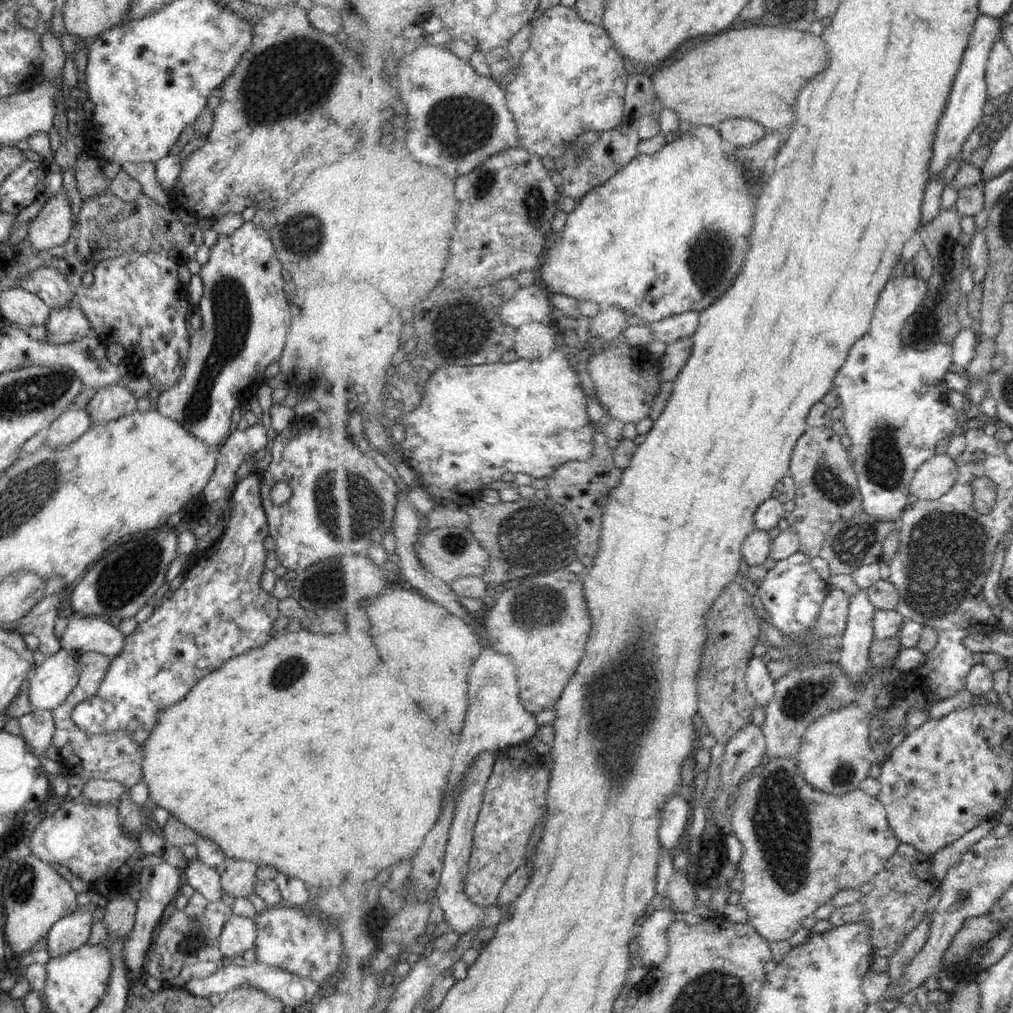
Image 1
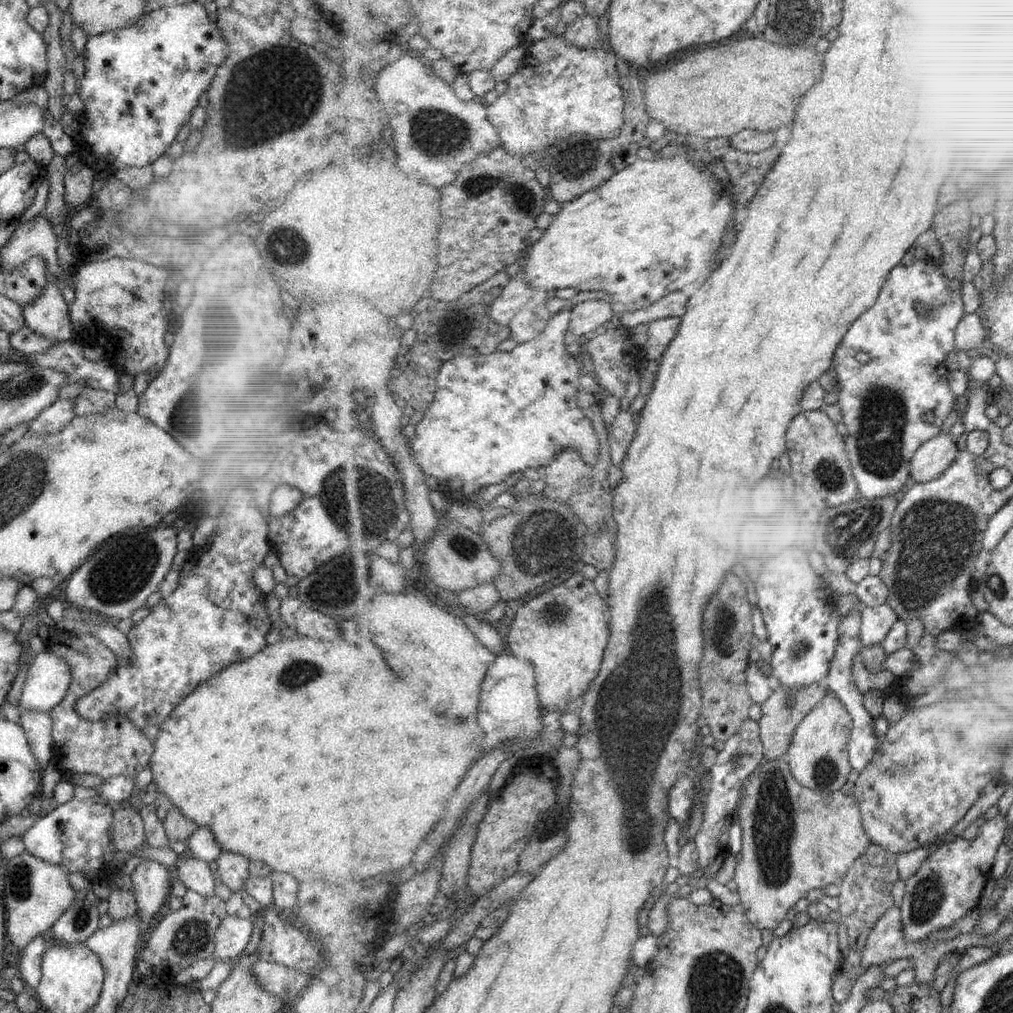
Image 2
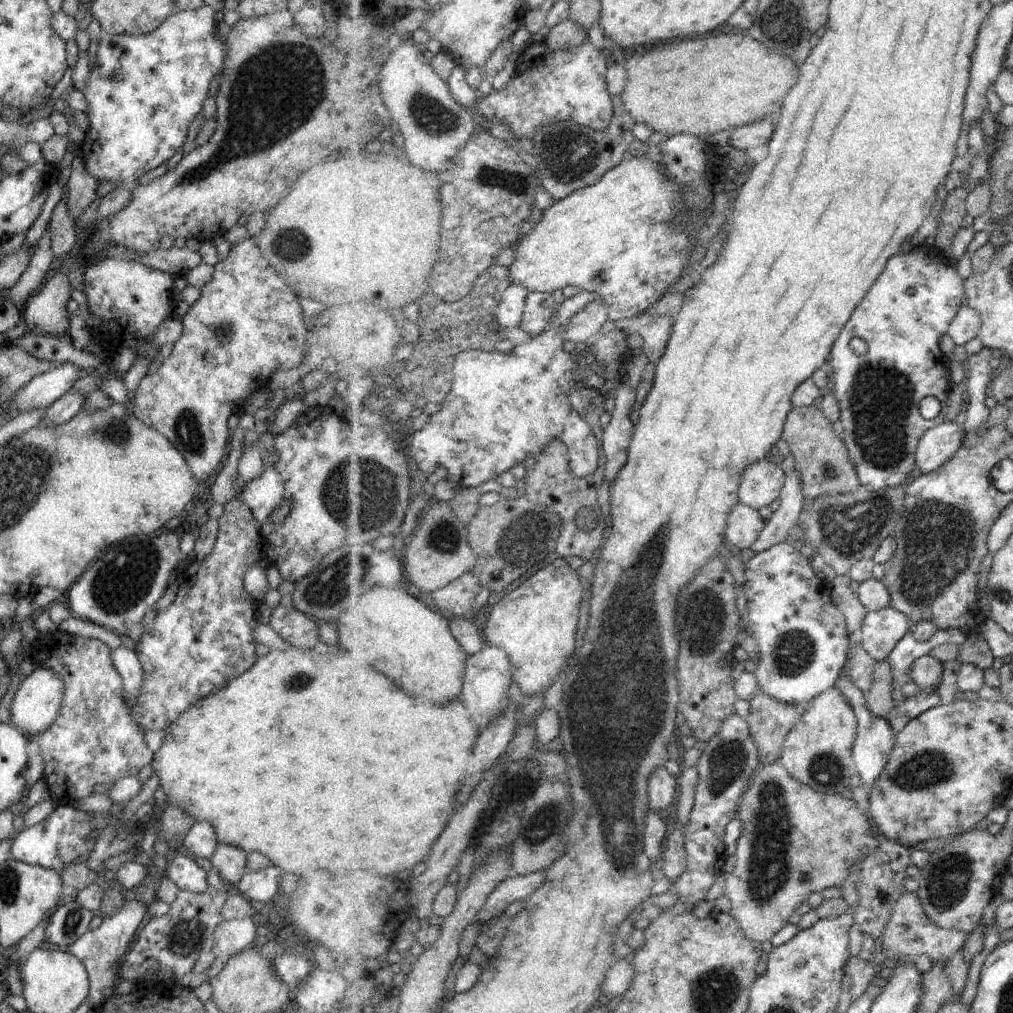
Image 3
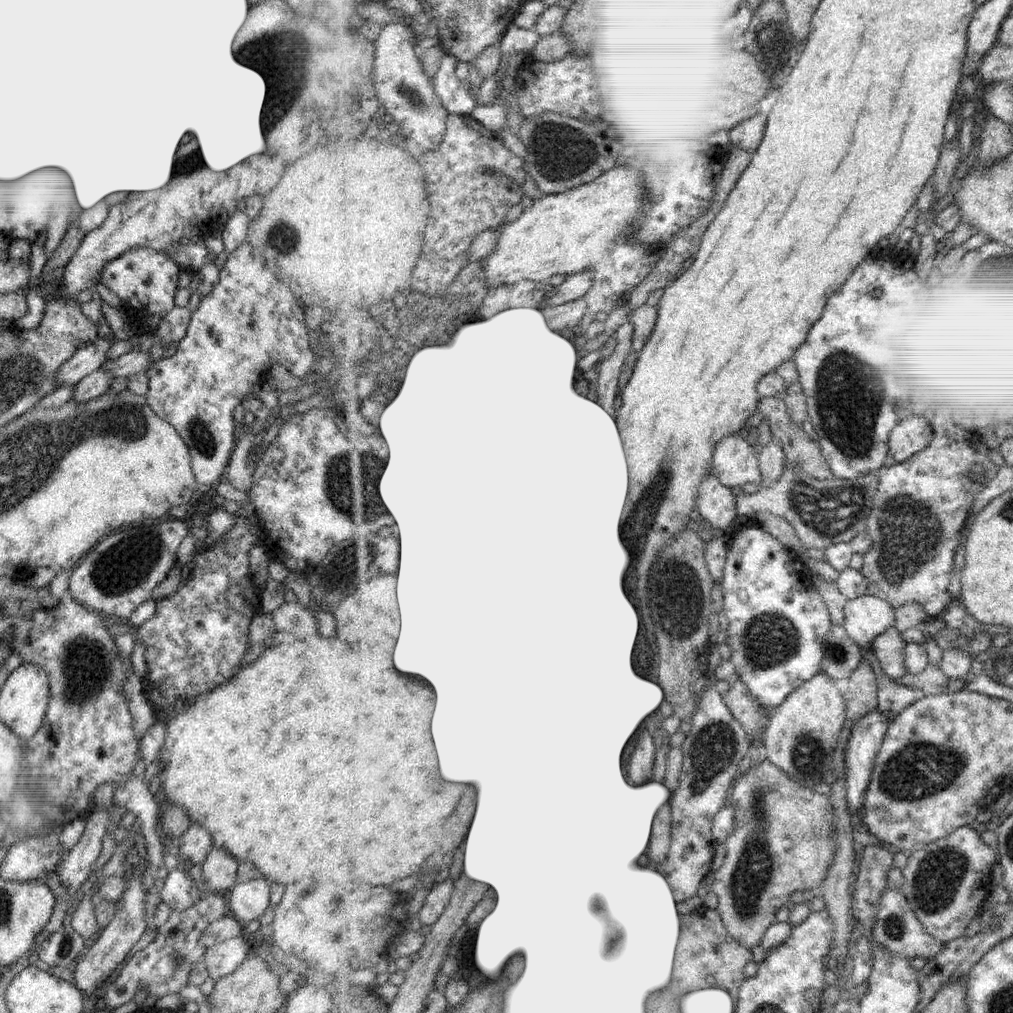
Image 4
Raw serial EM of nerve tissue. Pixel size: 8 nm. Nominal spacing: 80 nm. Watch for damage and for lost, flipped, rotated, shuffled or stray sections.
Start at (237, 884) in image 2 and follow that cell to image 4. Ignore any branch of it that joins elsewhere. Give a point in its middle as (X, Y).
(220, 872)

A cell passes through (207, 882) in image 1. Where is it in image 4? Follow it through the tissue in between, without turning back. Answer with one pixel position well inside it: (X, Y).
(178, 892)

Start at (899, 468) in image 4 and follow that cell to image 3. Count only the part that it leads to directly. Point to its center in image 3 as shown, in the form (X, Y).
(942, 538)

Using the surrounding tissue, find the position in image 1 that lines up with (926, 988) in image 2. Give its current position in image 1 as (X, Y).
(965, 980)

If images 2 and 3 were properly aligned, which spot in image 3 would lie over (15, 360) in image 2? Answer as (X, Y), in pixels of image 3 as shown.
(13, 364)

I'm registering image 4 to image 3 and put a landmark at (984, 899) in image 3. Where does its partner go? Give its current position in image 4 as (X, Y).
(972, 907)

